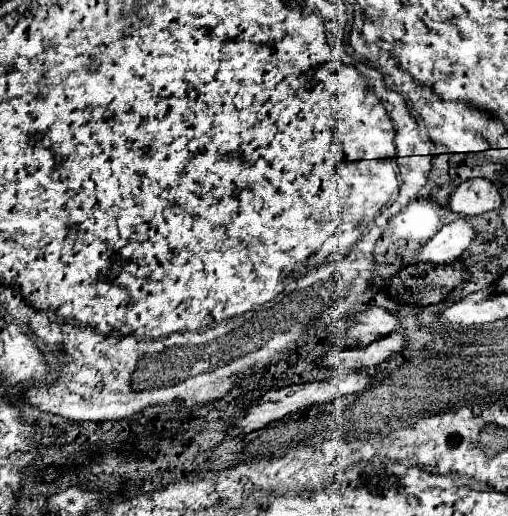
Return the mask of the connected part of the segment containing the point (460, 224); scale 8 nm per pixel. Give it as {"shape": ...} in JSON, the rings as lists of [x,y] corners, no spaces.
{"shape":[[[466,218],[450,222],[420,248],[416,260],[428,264],[450,264],[472,244],[474,234],[476,232]]]}

